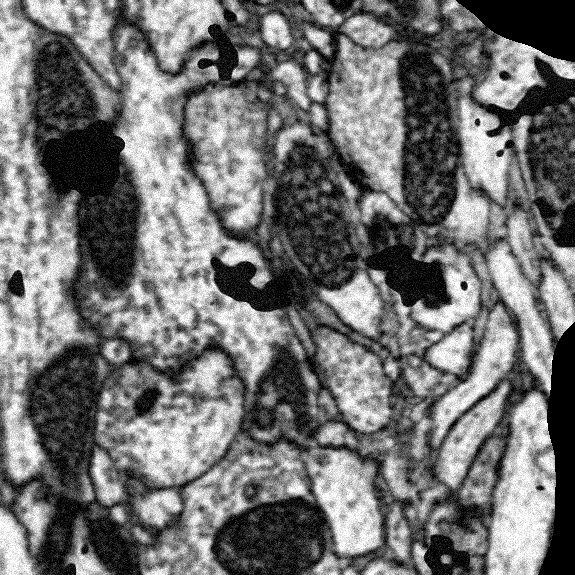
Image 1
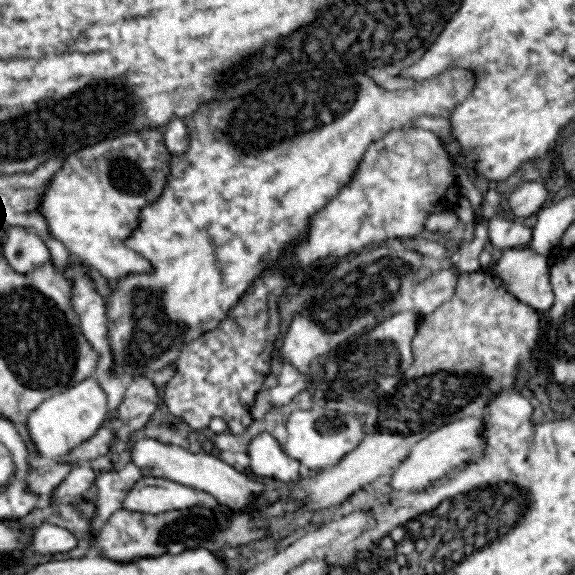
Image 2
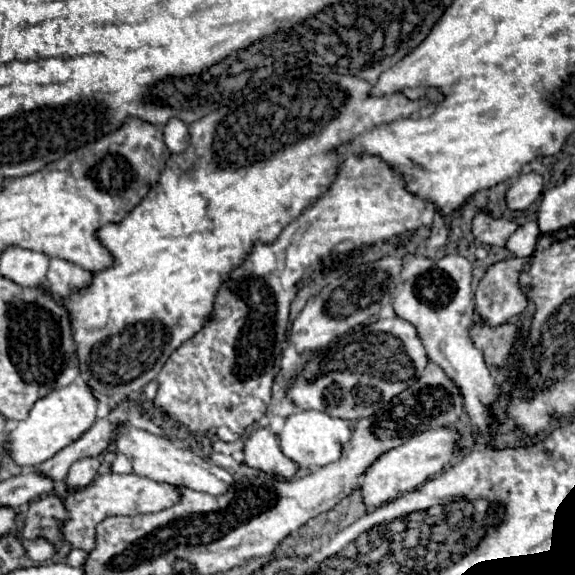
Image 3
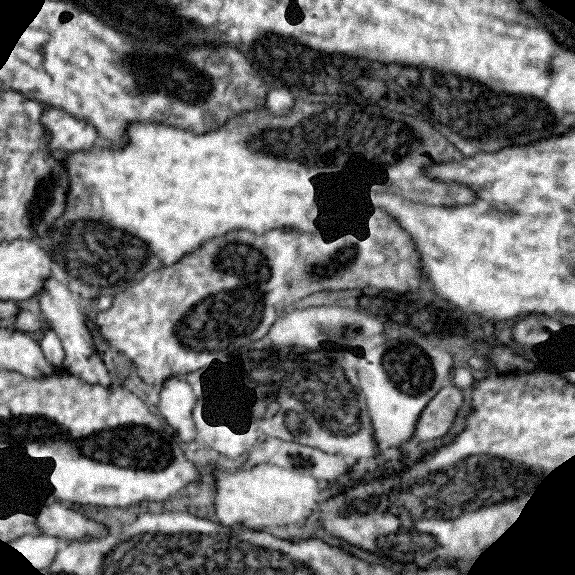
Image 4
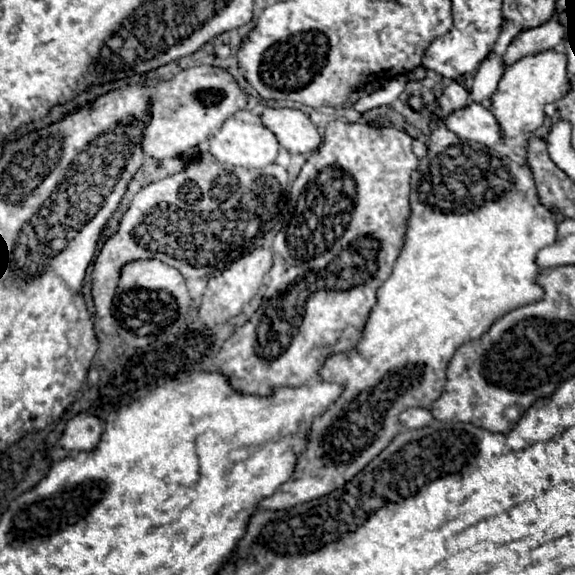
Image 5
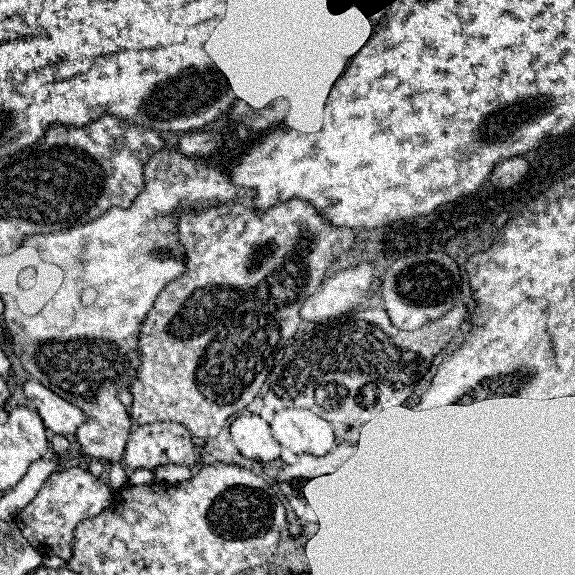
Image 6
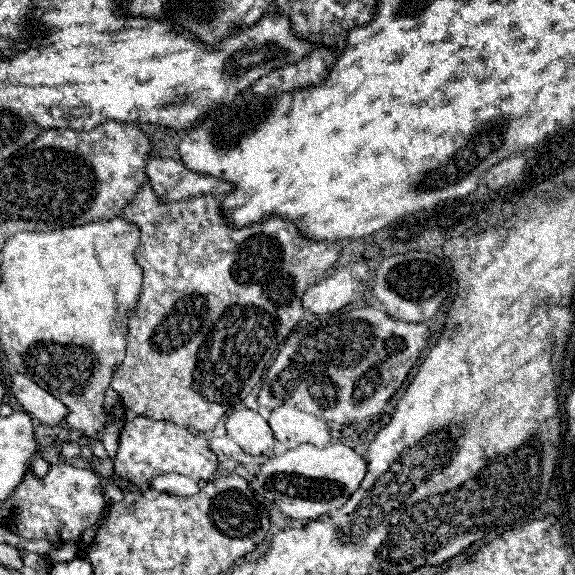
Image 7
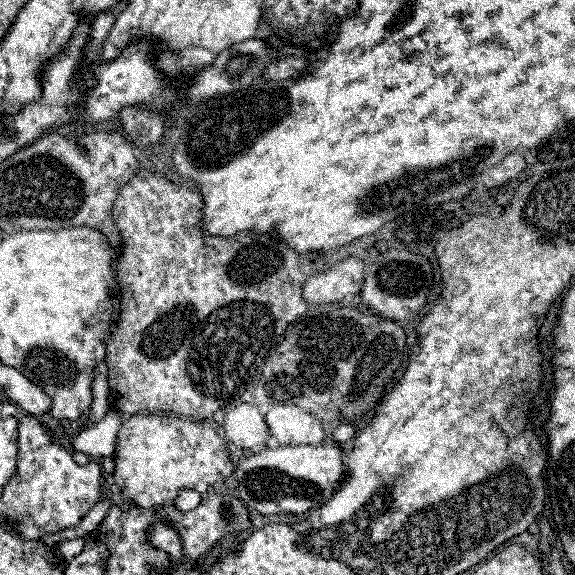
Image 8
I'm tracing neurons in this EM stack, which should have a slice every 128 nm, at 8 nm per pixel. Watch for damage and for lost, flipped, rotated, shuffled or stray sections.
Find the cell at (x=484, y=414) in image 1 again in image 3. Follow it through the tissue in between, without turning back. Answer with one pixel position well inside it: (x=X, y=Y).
(x=112, y=494)

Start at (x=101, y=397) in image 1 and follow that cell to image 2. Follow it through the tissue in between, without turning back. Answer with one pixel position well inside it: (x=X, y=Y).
(x=93, y=204)

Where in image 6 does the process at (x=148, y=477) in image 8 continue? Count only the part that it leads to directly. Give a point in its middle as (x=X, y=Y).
(x=164, y=443)

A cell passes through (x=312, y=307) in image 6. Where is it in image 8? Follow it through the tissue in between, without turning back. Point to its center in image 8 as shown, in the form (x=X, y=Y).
(x=347, y=279)

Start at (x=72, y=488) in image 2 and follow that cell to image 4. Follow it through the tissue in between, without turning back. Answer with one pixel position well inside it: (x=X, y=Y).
(x=26, y=322)

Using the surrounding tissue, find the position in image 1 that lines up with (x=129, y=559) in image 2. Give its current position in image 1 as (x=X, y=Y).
(x=504, y=516)

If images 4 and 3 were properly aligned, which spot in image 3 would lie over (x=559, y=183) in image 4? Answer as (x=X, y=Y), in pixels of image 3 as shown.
(x=457, y=51)

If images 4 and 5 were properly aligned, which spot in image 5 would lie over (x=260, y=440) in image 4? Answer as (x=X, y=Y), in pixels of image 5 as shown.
(x=205, y=157)

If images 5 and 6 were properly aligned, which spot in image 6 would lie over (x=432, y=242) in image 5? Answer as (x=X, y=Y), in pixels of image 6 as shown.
(x=138, y=309)

